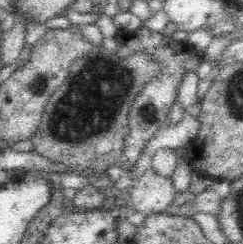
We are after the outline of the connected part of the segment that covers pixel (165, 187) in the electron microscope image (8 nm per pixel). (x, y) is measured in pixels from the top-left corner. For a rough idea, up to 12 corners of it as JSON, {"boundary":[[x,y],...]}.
{"boundary":[[149,168],[128,188],[128,211],[145,218],[176,196],[171,178]]}

